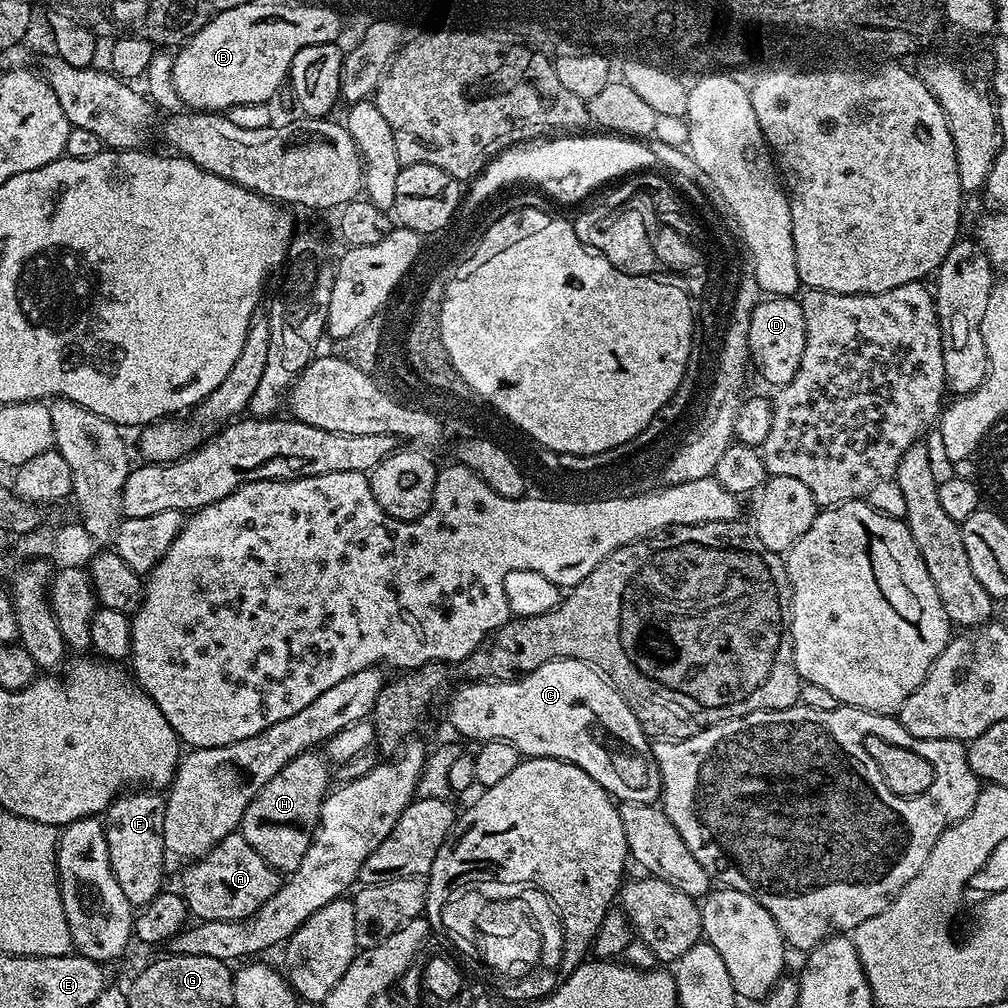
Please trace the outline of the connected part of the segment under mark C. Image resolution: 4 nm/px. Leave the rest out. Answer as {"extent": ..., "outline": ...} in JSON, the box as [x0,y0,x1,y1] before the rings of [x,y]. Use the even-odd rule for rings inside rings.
{"extent":[448,660,661,805],"outline":[[[551,660],[514,680],[464,682],[448,700],[448,720],[454,731],[475,742],[505,740],[519,750],[521,757],[548,756],[576,764],[617,801],[655,805],[661,799],[660,763],[656,761],[653,741],[615,684],[584,660]]]}

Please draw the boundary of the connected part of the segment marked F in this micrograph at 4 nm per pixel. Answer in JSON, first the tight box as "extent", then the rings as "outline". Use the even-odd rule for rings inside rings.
{"extent":[104,790,165,906],"outline":[[[128,790],[113,800],[106,813],[104,833],[110,850],[110,866],[122,894],[134,906],[149,904],[165,887],[164,872],[164,802],[156,790]]]}

